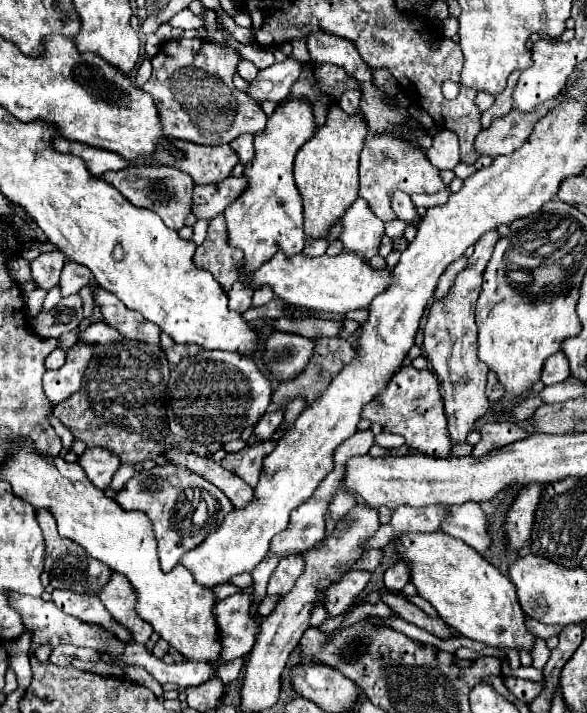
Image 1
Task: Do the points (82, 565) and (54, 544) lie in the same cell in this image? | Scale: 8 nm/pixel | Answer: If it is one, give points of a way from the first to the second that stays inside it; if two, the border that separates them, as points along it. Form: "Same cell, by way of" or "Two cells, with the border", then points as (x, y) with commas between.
Same cell, by way of (65, 558)

